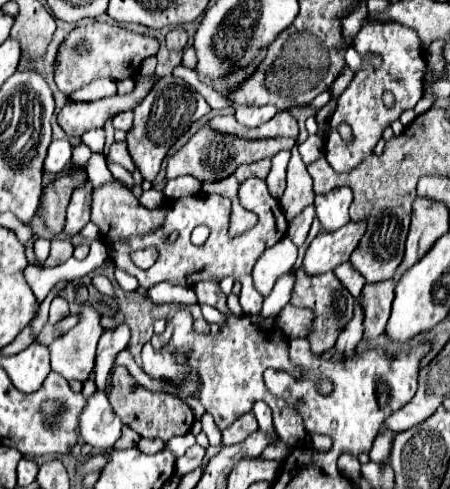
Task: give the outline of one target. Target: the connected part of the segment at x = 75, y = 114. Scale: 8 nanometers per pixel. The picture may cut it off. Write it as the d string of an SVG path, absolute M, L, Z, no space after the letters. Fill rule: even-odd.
M140 76L136 80L136 88L126 96L114 94L96 102L68 102L58 114L58 124L68 136L76 138L82 138L82 134L88 130L104 128L110 116L134 110L140 104L140 100L146 98L146 92L154 88L154 80L156 76Z

